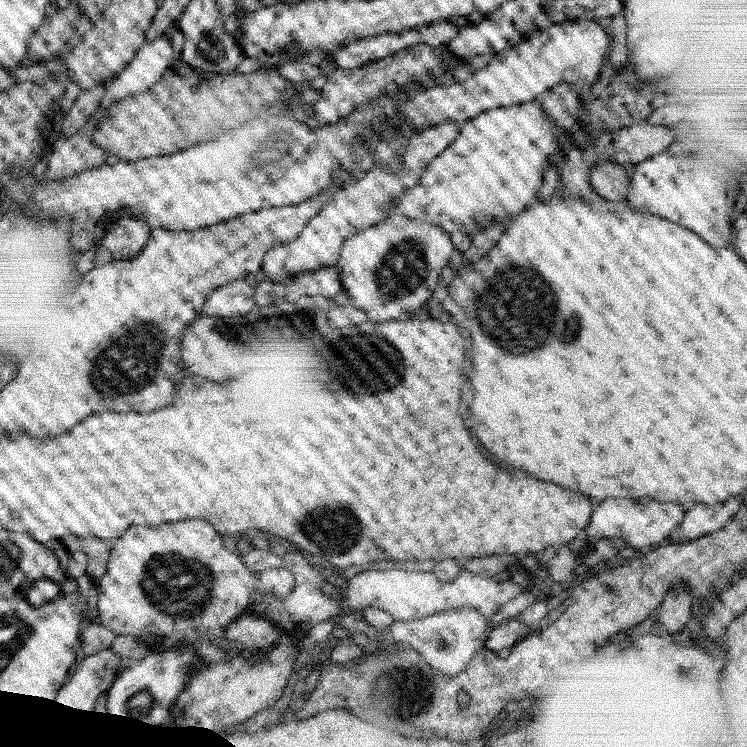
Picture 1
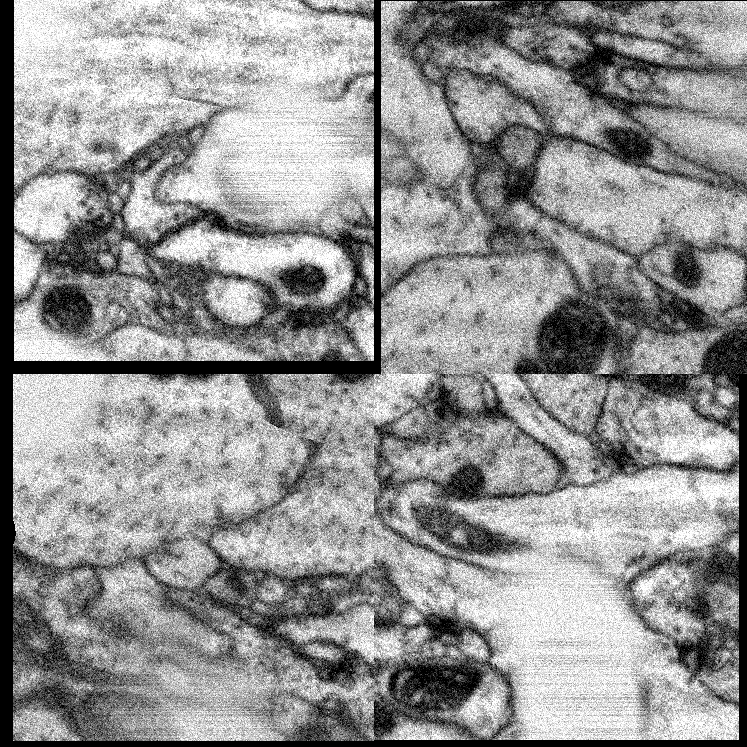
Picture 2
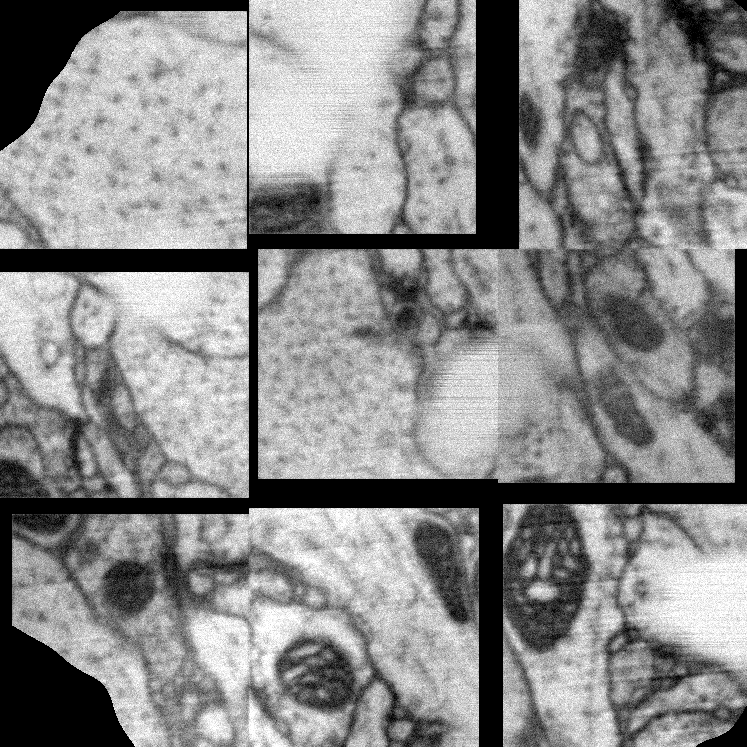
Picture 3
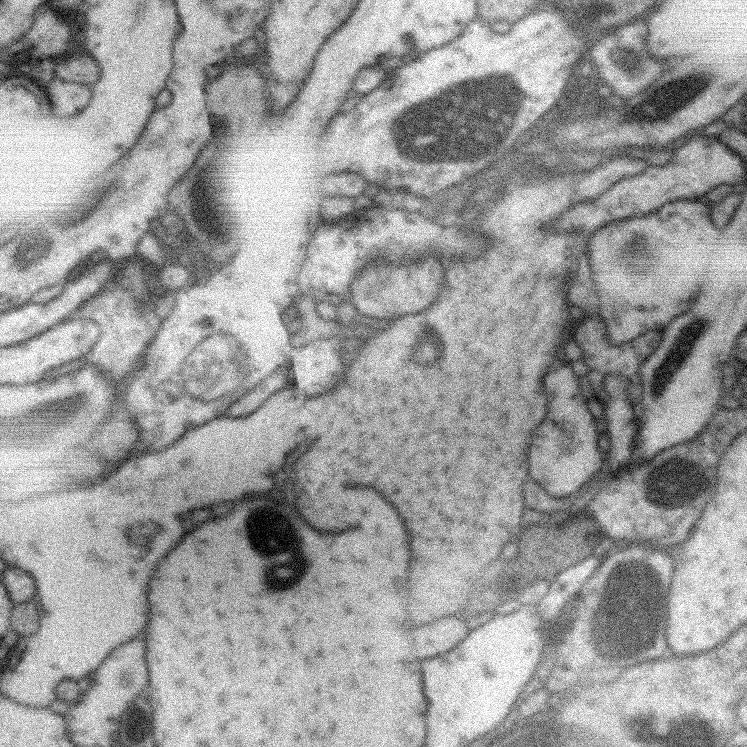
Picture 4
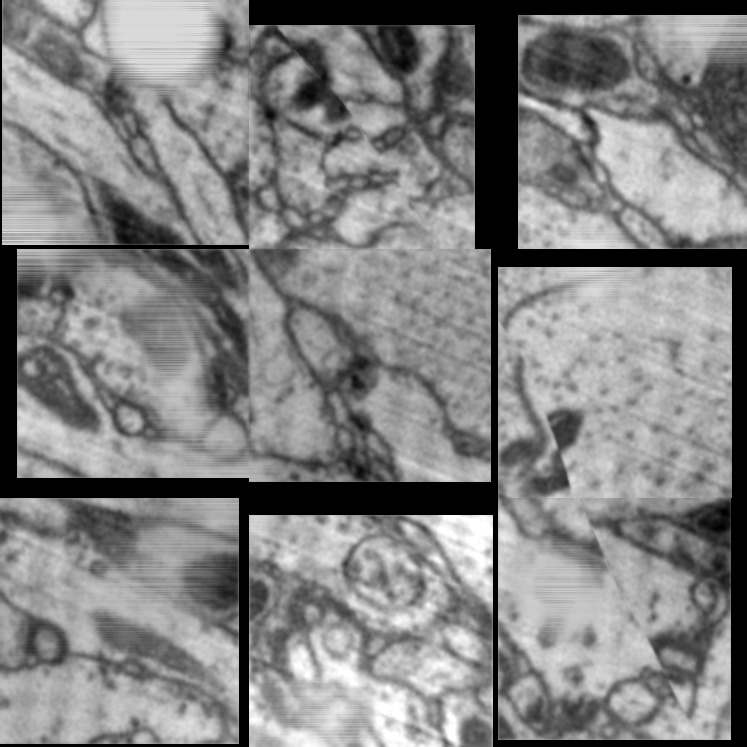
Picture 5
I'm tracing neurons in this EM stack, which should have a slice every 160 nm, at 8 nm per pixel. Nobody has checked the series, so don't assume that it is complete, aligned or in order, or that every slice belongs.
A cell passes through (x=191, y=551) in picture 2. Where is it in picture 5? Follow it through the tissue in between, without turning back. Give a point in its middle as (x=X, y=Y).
(x=651, y=238)

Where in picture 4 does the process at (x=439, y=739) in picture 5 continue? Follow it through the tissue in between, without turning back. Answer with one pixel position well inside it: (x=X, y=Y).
(x=21, y=364)

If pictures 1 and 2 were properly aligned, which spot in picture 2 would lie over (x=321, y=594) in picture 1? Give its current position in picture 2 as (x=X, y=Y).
(x=119, y=201)

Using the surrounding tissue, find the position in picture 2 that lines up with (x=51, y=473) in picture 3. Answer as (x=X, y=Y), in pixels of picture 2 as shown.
(x=307, y=687)

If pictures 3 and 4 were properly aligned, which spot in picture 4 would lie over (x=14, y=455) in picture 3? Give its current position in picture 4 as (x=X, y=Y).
(x=586, y=644)

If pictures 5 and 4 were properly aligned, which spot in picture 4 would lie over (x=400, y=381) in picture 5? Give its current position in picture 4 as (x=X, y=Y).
(x=353, y=376)

